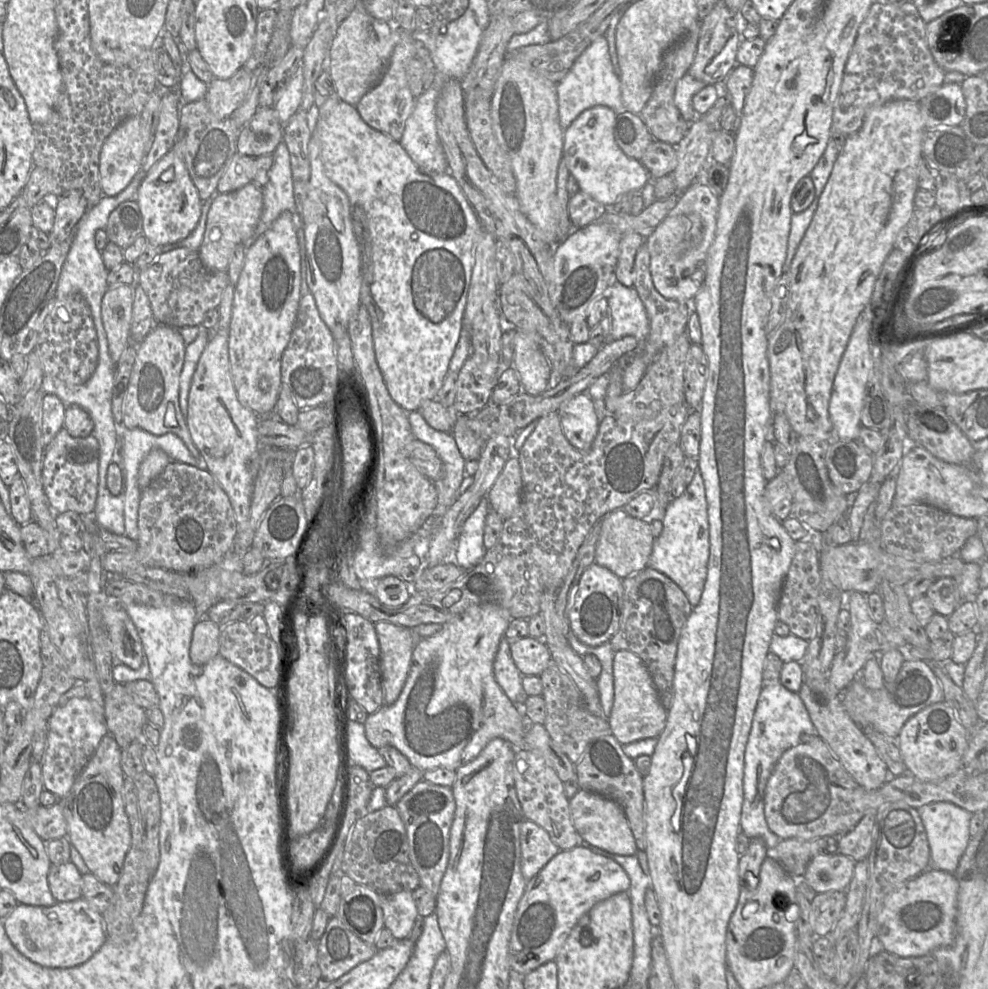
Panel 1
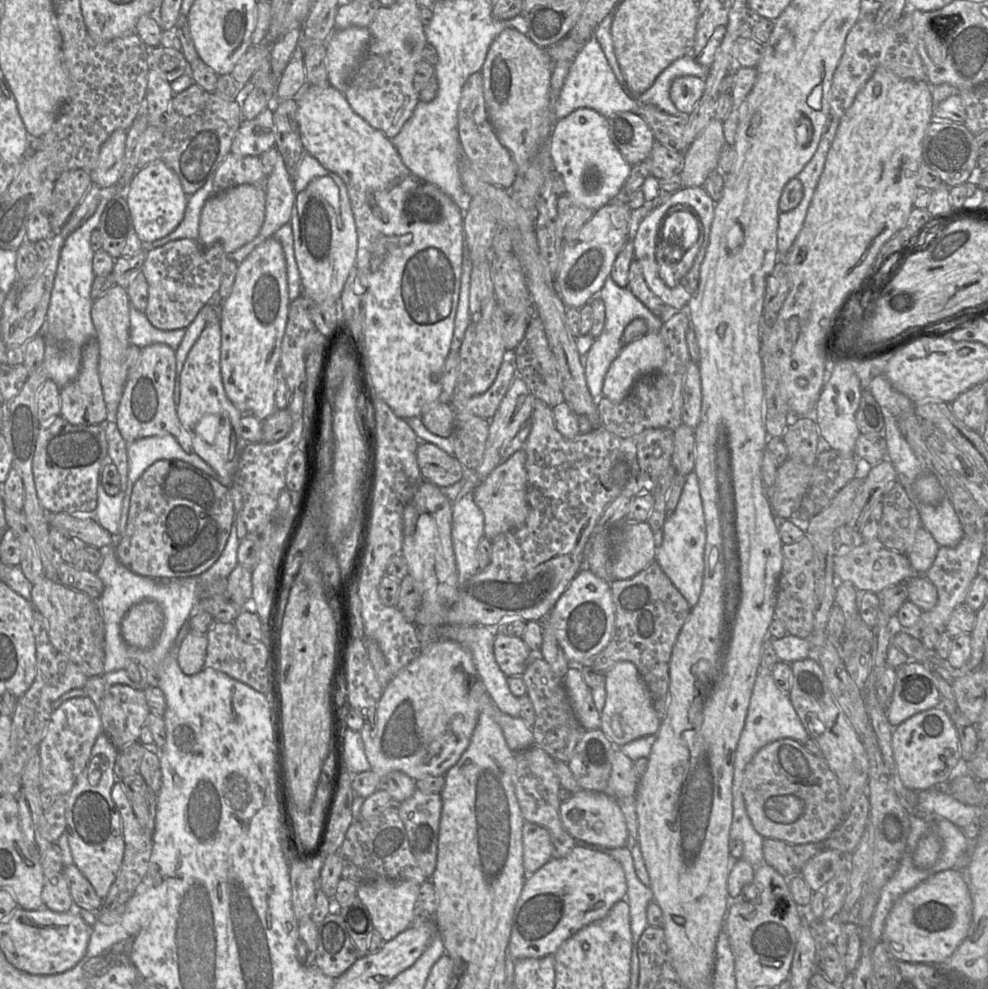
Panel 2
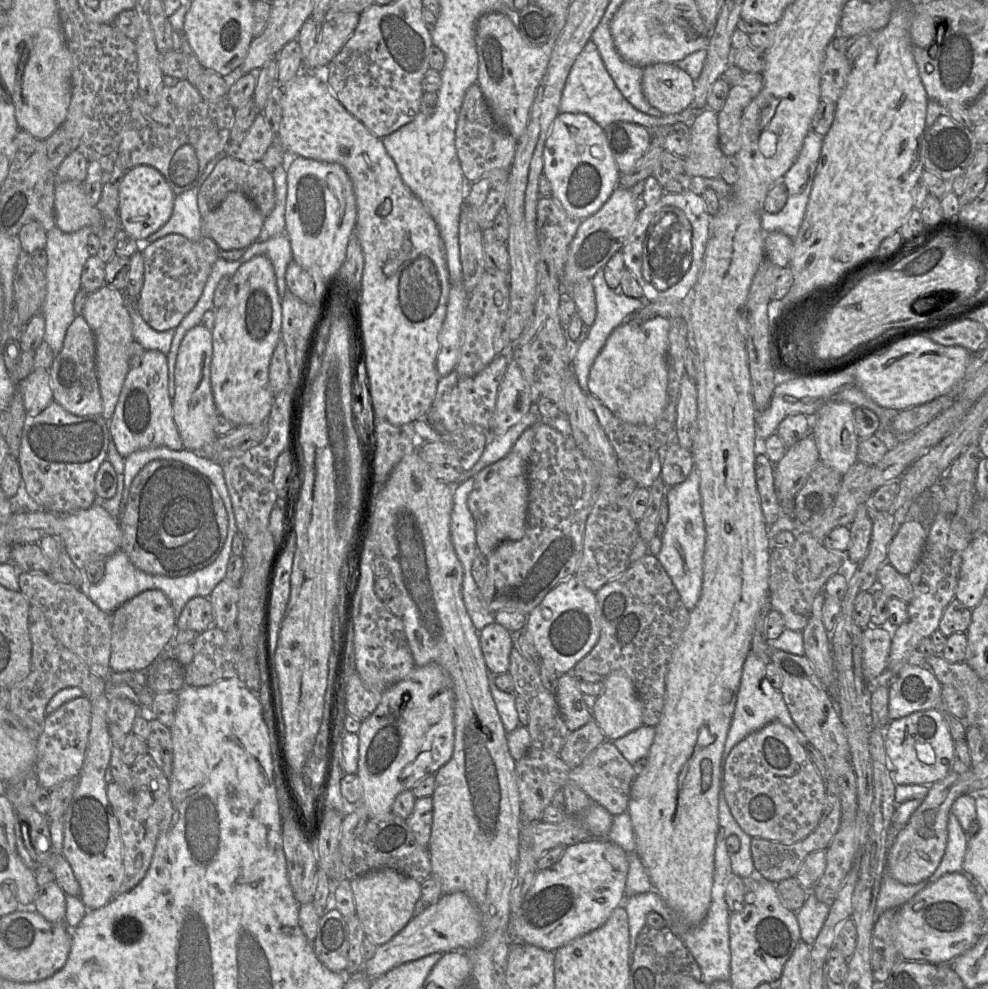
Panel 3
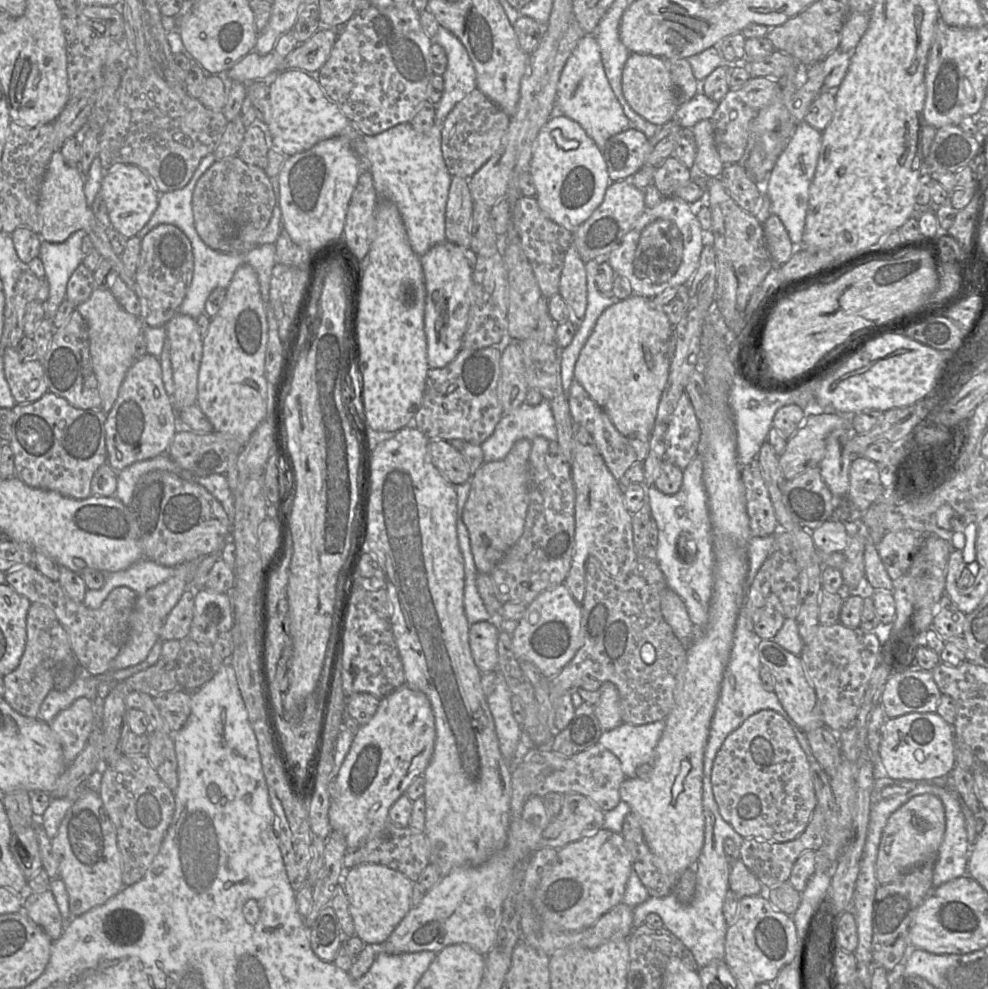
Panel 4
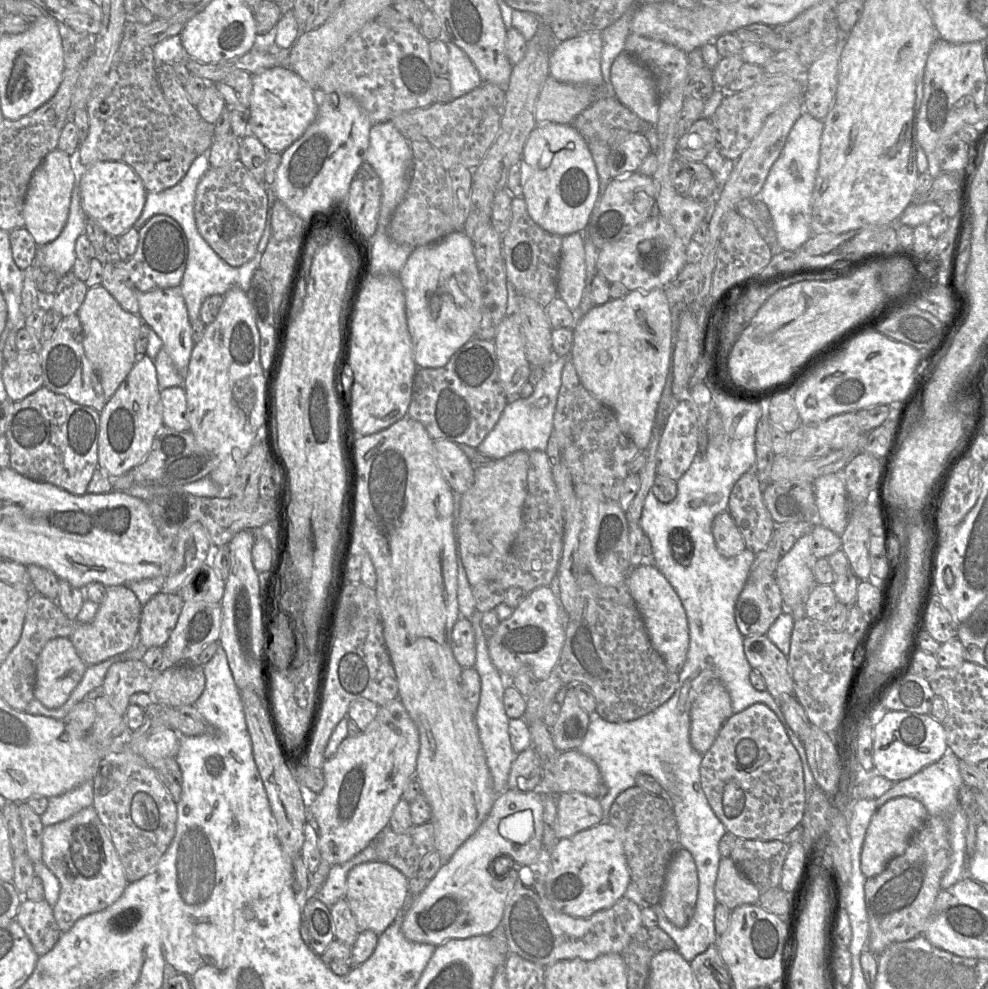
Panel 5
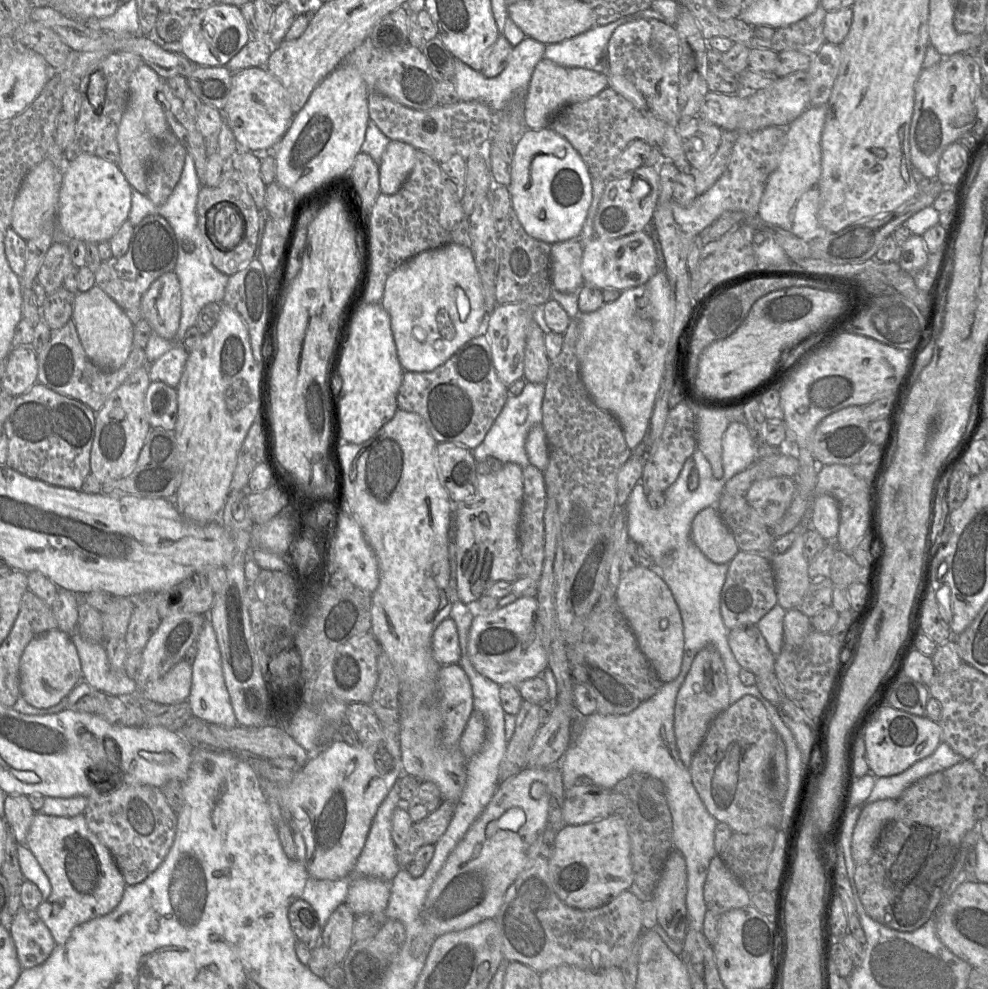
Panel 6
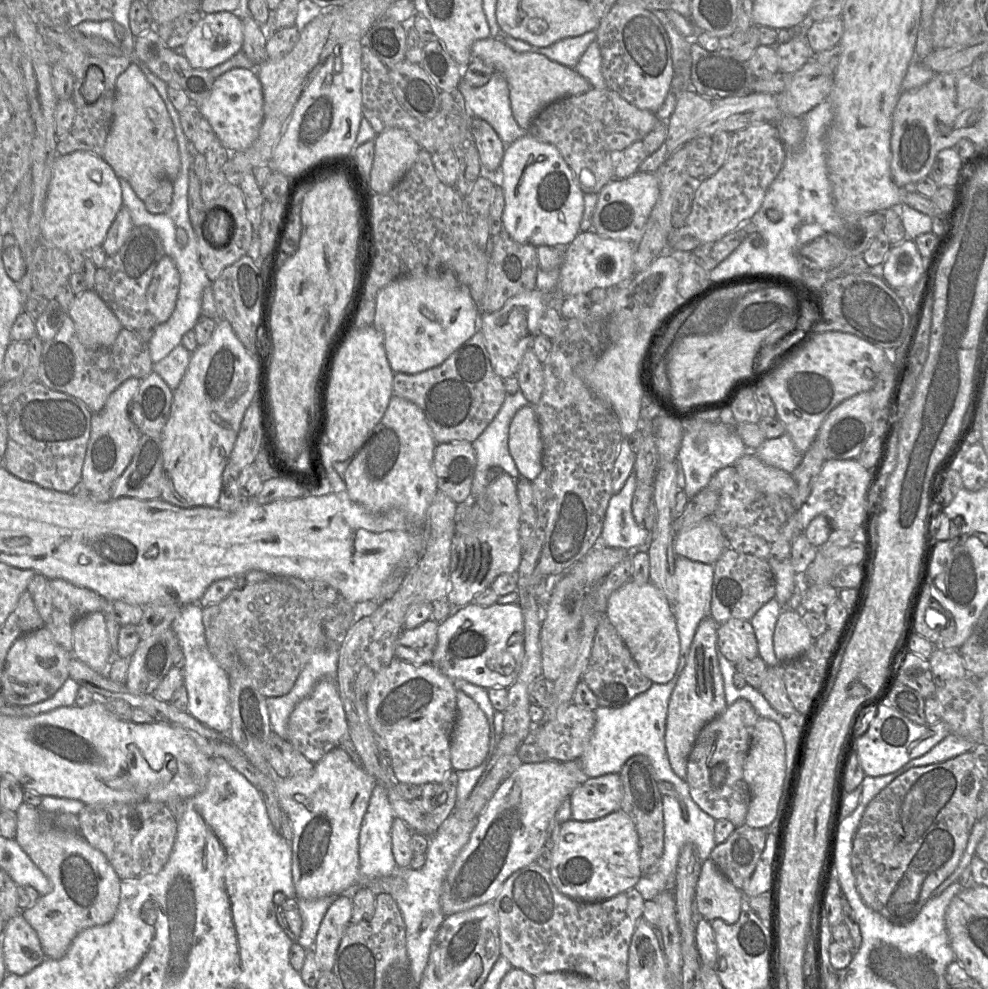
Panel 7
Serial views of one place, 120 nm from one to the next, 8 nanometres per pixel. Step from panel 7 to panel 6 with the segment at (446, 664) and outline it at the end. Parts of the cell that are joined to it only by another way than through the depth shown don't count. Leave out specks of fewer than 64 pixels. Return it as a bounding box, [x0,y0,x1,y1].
[467,597,548,686]

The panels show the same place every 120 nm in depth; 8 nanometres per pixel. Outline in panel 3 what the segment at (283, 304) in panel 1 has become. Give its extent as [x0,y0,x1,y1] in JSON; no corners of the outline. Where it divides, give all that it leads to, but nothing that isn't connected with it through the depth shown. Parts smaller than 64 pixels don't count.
[211,255,281,426]

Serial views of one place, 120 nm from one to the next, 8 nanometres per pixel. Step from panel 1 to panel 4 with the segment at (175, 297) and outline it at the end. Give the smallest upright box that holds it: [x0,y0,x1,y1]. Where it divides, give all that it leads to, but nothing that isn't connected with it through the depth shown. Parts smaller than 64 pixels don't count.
[108,224,194,327]

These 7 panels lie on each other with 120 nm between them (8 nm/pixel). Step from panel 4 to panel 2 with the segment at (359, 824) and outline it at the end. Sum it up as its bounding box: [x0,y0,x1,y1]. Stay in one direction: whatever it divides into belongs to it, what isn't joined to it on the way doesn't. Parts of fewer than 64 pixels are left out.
[361,639,491,781]

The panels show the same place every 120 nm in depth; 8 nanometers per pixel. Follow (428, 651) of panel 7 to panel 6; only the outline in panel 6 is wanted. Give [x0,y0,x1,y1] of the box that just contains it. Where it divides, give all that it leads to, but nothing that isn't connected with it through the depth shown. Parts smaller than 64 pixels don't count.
[432,619,461,665]

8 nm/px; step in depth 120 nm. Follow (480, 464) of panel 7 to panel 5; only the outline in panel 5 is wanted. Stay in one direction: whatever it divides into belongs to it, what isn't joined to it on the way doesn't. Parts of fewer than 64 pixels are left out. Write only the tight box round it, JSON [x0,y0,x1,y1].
[477,356,568,459]

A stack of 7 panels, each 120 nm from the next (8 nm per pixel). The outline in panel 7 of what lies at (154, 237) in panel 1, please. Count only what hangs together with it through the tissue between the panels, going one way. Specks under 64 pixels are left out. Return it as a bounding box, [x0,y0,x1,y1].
[41,151,123,252]

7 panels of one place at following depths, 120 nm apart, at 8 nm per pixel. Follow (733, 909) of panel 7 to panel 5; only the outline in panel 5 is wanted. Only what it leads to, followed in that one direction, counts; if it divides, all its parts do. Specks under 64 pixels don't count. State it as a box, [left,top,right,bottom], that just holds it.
[714,857,761,910]

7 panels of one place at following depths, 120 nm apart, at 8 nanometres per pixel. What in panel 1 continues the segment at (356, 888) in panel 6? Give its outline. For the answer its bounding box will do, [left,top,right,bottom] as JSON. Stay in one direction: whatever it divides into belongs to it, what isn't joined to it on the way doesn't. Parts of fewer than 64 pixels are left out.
[382,891,418,940]

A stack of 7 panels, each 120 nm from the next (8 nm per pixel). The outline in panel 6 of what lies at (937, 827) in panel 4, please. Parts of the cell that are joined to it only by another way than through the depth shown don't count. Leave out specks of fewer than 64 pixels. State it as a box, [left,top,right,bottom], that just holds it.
[852,799,897,864]

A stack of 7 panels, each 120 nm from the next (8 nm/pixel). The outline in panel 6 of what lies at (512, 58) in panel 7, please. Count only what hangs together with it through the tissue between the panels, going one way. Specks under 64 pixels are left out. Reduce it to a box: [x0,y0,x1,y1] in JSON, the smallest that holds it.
[524,58,608,129]

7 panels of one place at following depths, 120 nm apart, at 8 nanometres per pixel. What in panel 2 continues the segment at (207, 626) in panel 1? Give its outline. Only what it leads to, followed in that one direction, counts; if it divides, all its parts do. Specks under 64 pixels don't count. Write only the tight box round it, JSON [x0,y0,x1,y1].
[177,632,208,675]

